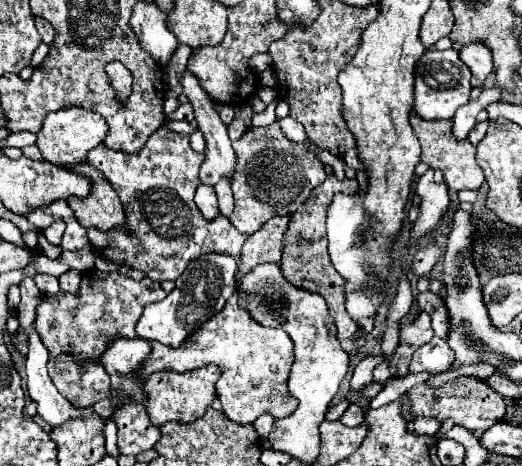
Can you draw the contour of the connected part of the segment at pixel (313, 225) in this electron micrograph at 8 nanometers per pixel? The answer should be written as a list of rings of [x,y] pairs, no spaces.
[[[330,174],[324,184],[316,186],[312,190],[312,196],[304,202],[304,208],[300,208],[298,212],[294,212],[290,216],[290,226],[288,232],[284,236],[284,254],[282,254],[282,274],[284,278],[304,290],[316,292],[320,294],[330,310],[330,316],[338,328],[338,340],[348,340],[356,334],[358,326],[352,322],[352,318],[346,312],[346,298],[344,298],[344,280],[342,276],[334,270],[330,256],[328,256],[328,248],[326,248],[326,210],[328,204],[332,202],[332,196],[336,192],[344,192],[344,194],[354,194],[358,190],[358,182],[356,180],[338,180],[334,174]]]

